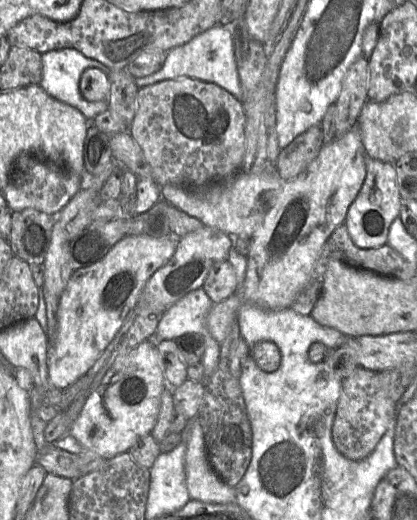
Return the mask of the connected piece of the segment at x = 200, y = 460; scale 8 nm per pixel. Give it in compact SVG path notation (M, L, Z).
M198 417L190 420L190 438L185 454L185 474L189 496L205 503L236 502L235 487L224 483L211 468Z

